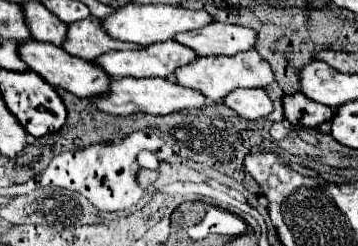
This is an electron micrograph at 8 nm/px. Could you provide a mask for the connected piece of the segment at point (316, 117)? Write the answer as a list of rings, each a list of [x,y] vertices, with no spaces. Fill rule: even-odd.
[[[301,92],[283,96],[283,112],[293,126],[305,126],[305,128],[315,128],[319,124],[325,124],[333,116],[331,108],[309,100]]]

